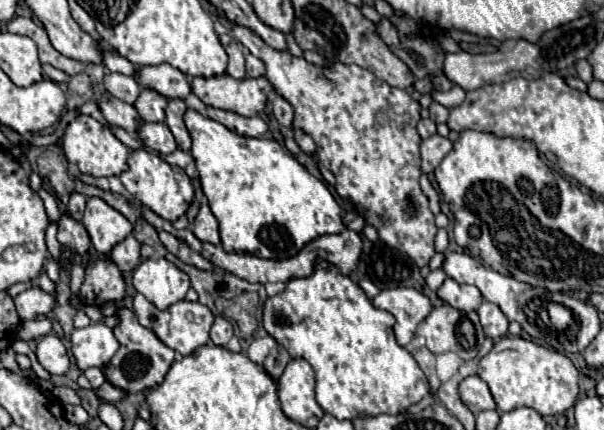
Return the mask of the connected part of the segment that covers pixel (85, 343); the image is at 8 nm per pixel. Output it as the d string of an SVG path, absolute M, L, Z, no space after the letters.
M91 322L87 328L75 328L71 334L71 352L81 370L91 366L103 368L119 350L113 330L101 322Z

